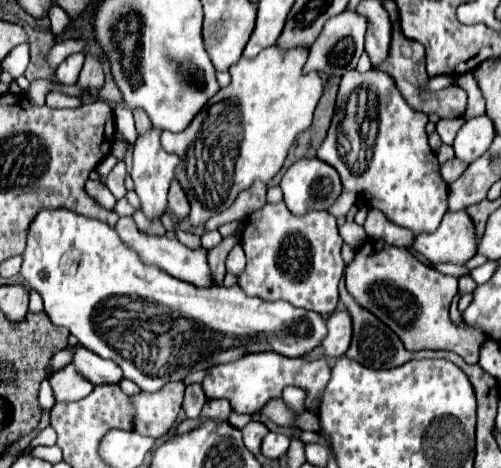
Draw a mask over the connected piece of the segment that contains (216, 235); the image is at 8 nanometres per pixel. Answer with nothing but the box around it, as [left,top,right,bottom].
[200,230,222,250]

